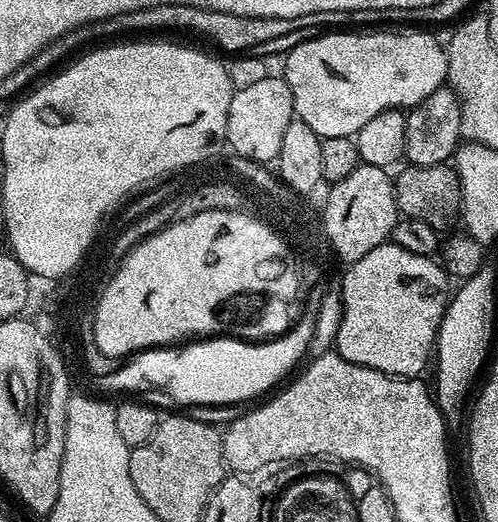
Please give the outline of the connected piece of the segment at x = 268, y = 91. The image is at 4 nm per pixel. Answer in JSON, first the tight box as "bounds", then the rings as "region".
{"bounds":[226,73,295,165],"region":[[[274,73],[267,74],[264,81],[256,81],[248,89],[234,92],[232,105],[228,105],[226,143],[235,155],[263,165],[273,164],[284,142],[284,133],[295,117],[292,93],[285,78],[278,76],[277,79]]]}

